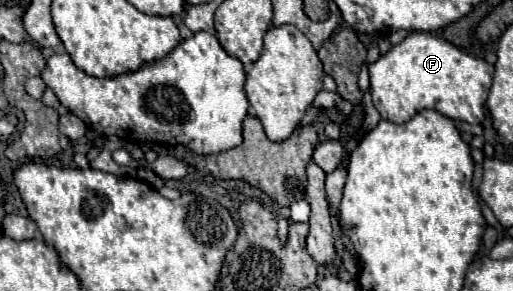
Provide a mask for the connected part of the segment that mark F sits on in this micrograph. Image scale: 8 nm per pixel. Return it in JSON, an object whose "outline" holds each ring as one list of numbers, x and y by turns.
{"outline":[[414,31,400,45,370,65,372,103,382,119,406,123,422,109,436,109,454,121,470,125,486,119,486,97,492,85,494,65,460,51,444,37]]}

